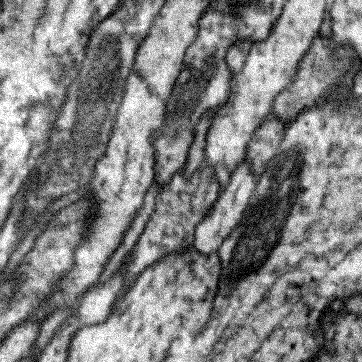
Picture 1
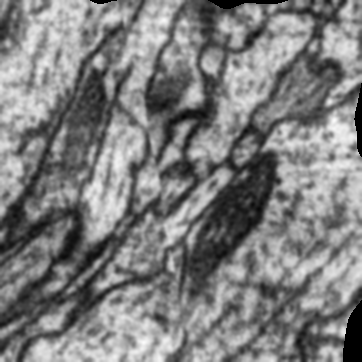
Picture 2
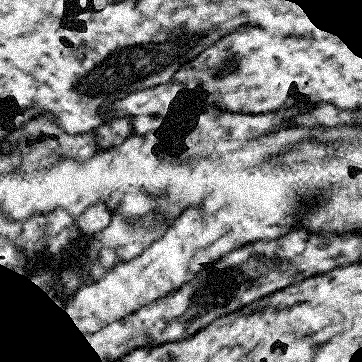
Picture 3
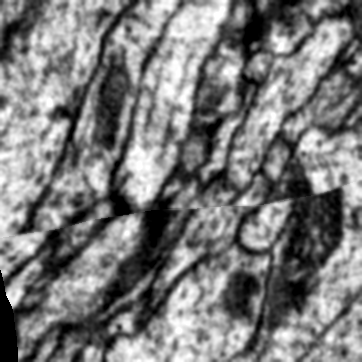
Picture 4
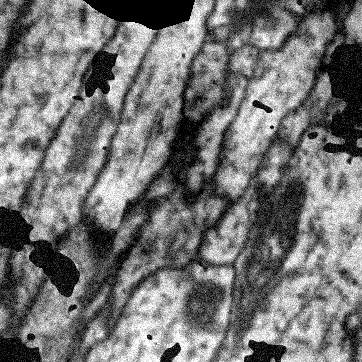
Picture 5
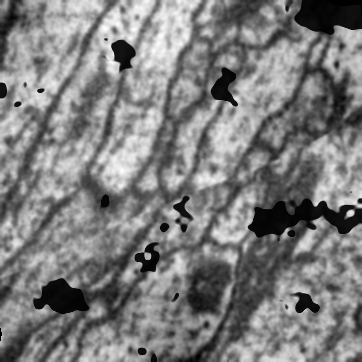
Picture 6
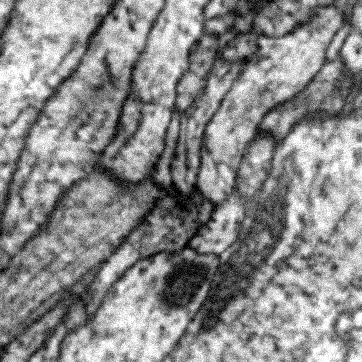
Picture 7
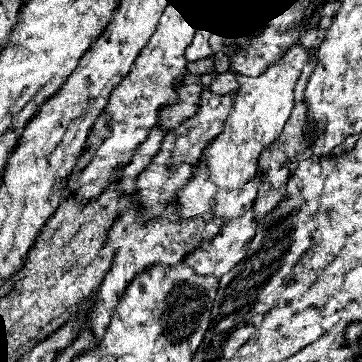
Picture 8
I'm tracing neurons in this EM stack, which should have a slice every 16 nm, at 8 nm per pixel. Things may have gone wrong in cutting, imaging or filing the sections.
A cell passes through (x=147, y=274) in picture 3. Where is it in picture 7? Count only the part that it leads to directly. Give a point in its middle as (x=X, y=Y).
(x=149, y=111)

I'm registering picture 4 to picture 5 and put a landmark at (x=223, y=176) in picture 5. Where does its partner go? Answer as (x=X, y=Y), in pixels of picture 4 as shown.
(x=230, y=172)

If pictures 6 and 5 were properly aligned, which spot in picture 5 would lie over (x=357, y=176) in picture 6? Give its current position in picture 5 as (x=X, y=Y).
(x=342, y=191)

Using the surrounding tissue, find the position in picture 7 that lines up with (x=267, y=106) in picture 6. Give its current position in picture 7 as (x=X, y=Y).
(x=276, y=92)

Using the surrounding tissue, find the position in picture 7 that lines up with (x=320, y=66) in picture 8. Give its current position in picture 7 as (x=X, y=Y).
(x=354, y=31)

